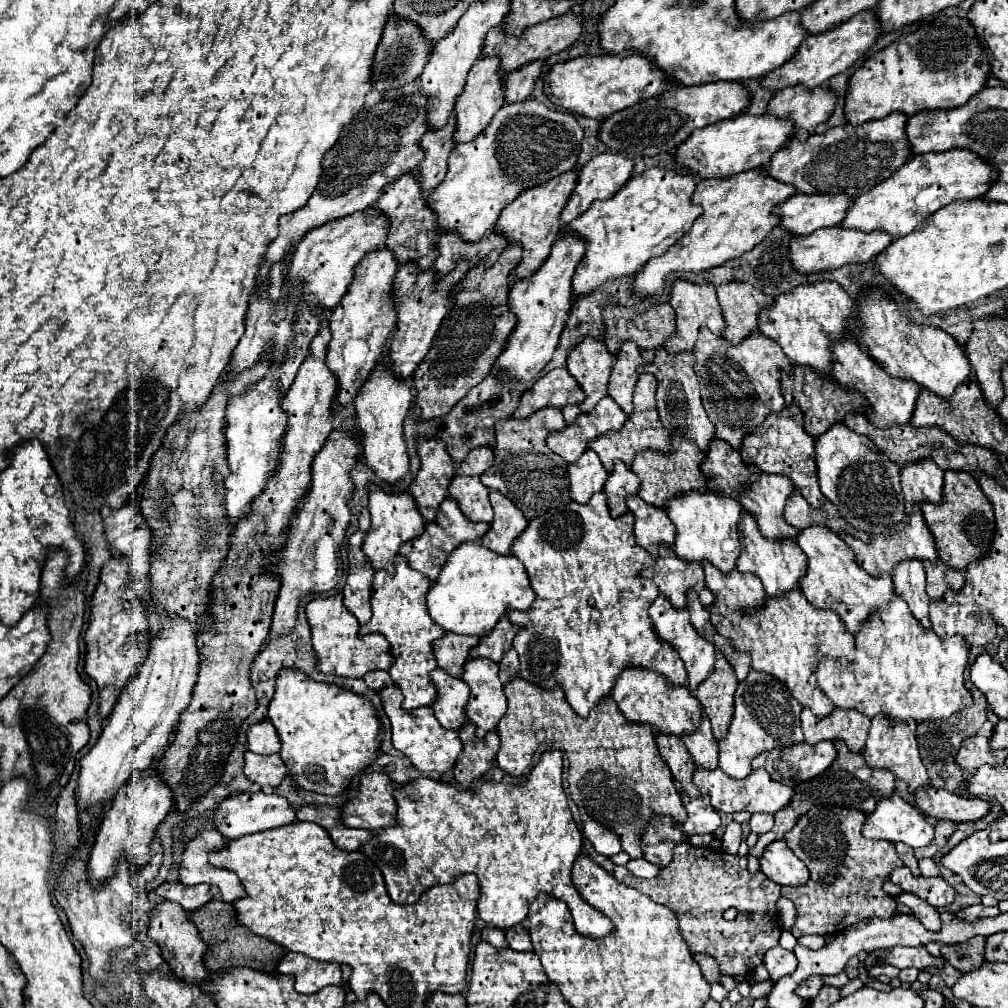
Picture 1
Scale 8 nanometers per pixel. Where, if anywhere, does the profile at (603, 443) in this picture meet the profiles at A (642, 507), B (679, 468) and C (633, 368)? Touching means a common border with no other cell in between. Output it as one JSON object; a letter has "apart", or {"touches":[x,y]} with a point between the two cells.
{"A":"apart","B":{"touches":[654,451]},"C":{"touches":[632,395]}}

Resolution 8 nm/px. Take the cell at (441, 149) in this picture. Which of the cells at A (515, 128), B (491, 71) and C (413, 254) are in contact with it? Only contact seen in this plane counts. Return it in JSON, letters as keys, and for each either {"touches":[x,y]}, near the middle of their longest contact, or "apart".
{"A":{"touches":[445,171]},"B":{"touches":[454,128]},"C":{"touches":[418,183]}}

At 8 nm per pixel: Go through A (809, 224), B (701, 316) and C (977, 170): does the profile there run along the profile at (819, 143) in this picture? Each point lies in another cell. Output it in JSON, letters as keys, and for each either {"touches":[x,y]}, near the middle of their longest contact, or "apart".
{"A":{"touches":[824,194]},"B":"apart","C":{"touches":[883,180]}}

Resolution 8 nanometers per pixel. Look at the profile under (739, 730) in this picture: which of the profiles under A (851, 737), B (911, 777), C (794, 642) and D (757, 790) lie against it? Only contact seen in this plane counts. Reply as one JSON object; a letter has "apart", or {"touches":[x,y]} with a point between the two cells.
{"A":{"touches":[801,726]},"B":"apart","C":{"touches":[781,682]},"D":{"touches":[734,778]}}

